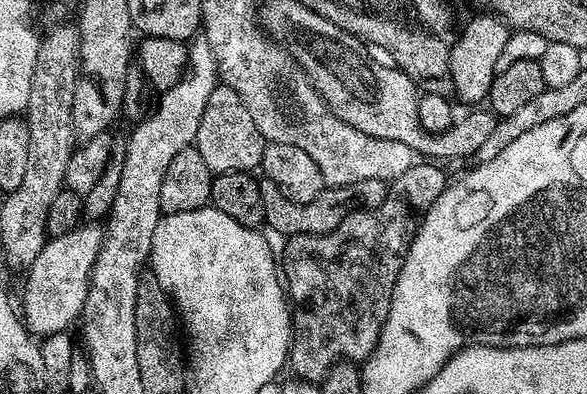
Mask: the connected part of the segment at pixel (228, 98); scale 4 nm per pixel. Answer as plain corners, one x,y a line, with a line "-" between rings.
217,84
214,92
210,92
210,101
202,112
194,143
207,168
212,170
213,175
255,171
264,155
265,145
262,132
258,132
258,124
254,124
254,116
250,116
250,108
242,104
242,96
238,96
234,88

